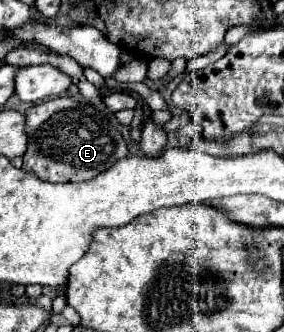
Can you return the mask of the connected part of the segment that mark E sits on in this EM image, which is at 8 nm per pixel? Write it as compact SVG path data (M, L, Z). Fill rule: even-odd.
M69 95L33 105L25 113L25 131L29 145L23 155L23 171L49 183L89 181L129 153L125 139L111 127L103 113L89 103L75 101Z

